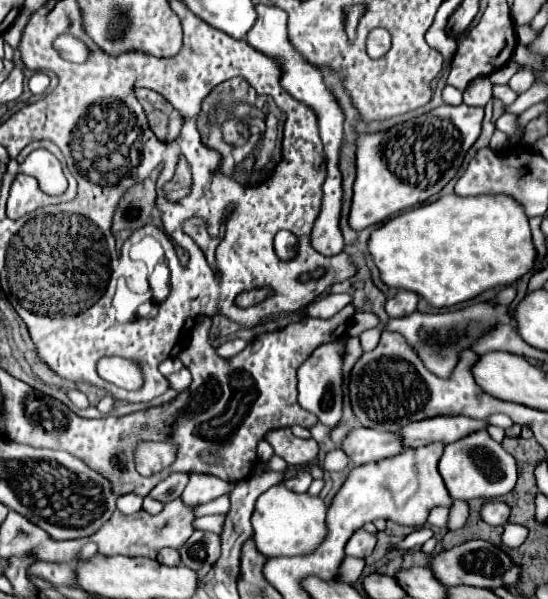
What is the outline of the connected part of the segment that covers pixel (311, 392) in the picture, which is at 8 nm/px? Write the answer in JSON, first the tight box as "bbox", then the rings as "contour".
{"bbox":[297,339,343,427],"contour":[[[343,339],[325,343],[313,351],[313,355],[299,367],[297,381],[299,381],[299,405],[305,411],[311,411],[323,425],[333,427],[341,419],[341,361],[343,361]]]}

